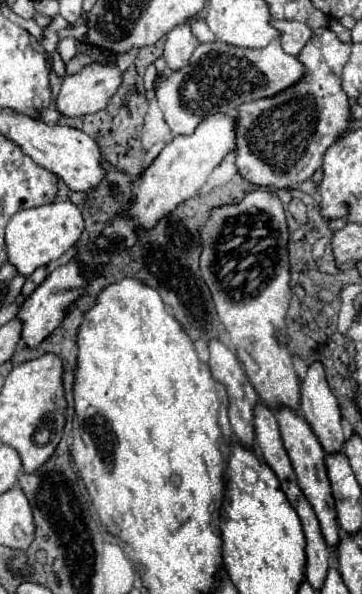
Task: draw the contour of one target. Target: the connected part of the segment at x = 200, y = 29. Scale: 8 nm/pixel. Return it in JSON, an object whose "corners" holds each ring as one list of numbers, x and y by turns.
{"corners":[[201,17,191,19,191,31,193,31,193,35,195,35,201,43,207,43,207,41,215,41,215,39,217,39,217,37,211,33,211,29,207,27,205,19,201,19]]}

